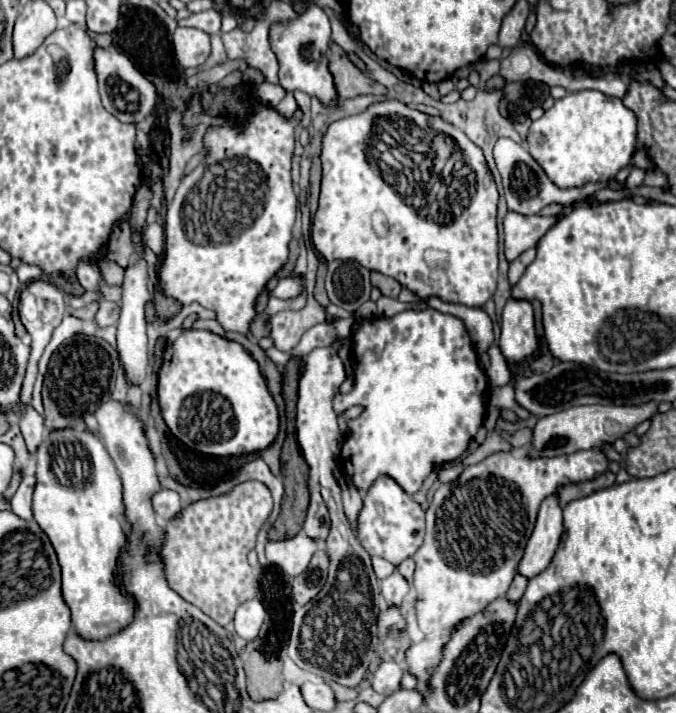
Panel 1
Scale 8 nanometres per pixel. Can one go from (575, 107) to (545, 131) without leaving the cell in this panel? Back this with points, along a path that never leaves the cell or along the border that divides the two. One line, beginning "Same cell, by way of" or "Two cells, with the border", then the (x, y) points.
Same cell, by way of (560, 112)

